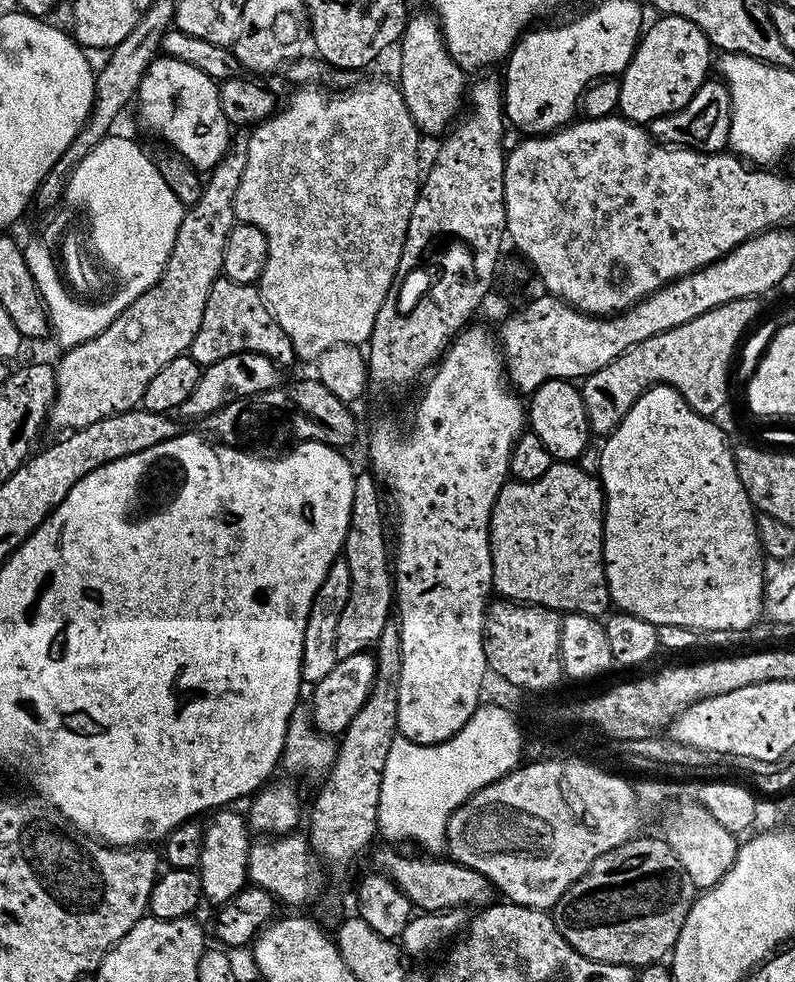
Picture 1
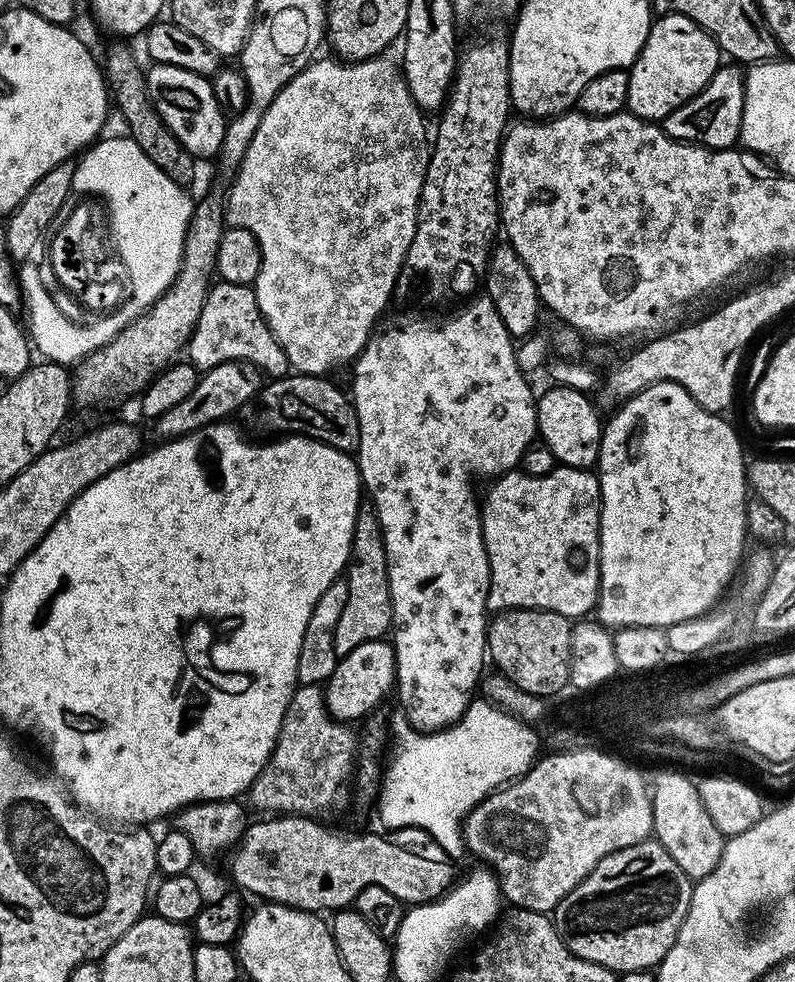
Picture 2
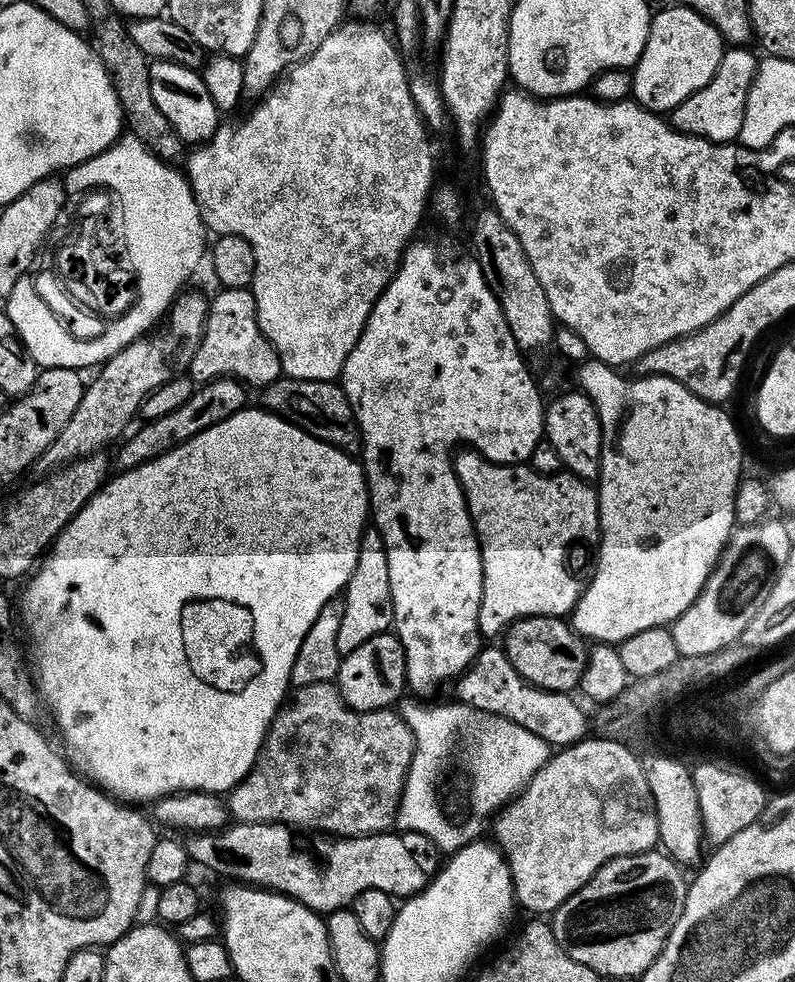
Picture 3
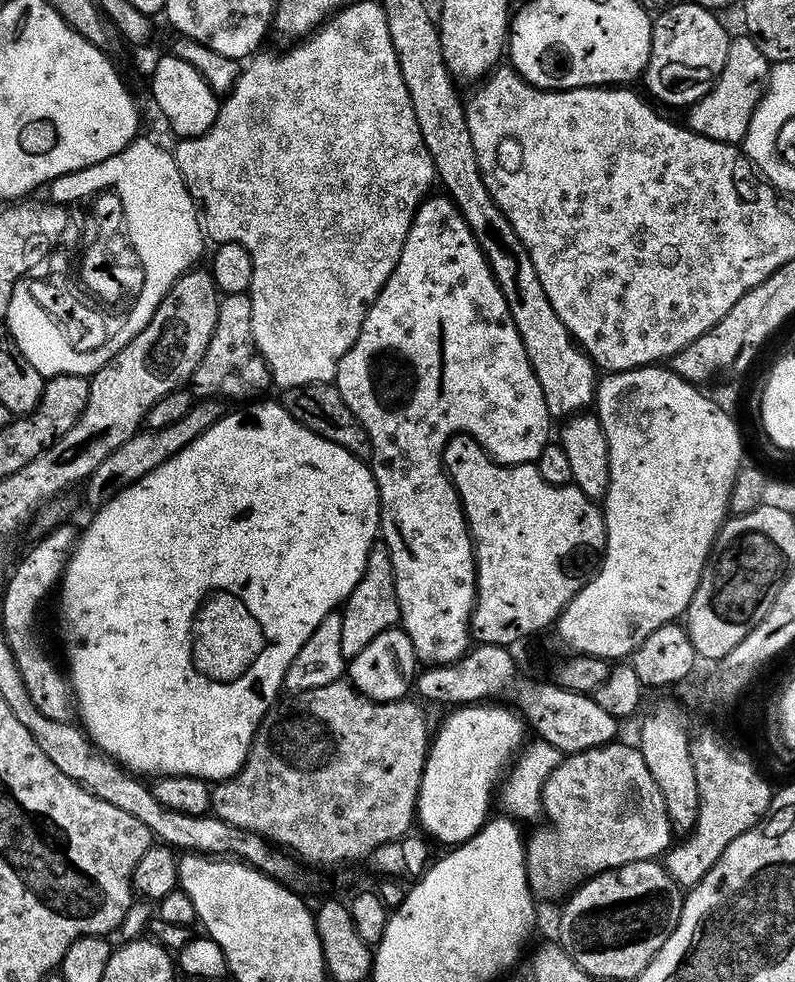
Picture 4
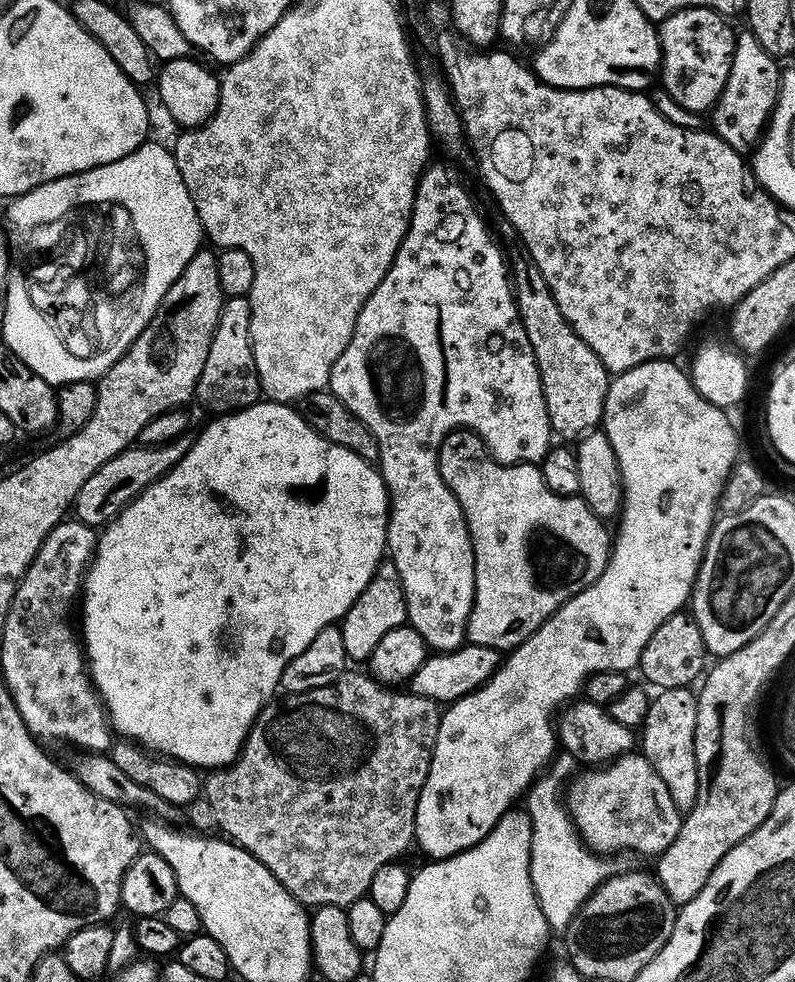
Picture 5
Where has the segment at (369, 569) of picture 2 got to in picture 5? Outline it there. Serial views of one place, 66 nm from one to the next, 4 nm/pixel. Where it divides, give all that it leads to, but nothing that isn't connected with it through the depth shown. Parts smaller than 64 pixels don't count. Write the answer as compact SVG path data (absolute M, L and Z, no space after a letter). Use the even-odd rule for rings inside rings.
M385 558L374 570L374 578L366 582L366 590L358 594L354 606L339 621L338 627L342 634L342 642L346 645L349 661L367 661L374 654L374 646L382 642L382 638L390 630L402 628L408 624L406 610L406 594L402 590L402 578L398 578L398 570L391 558Z

